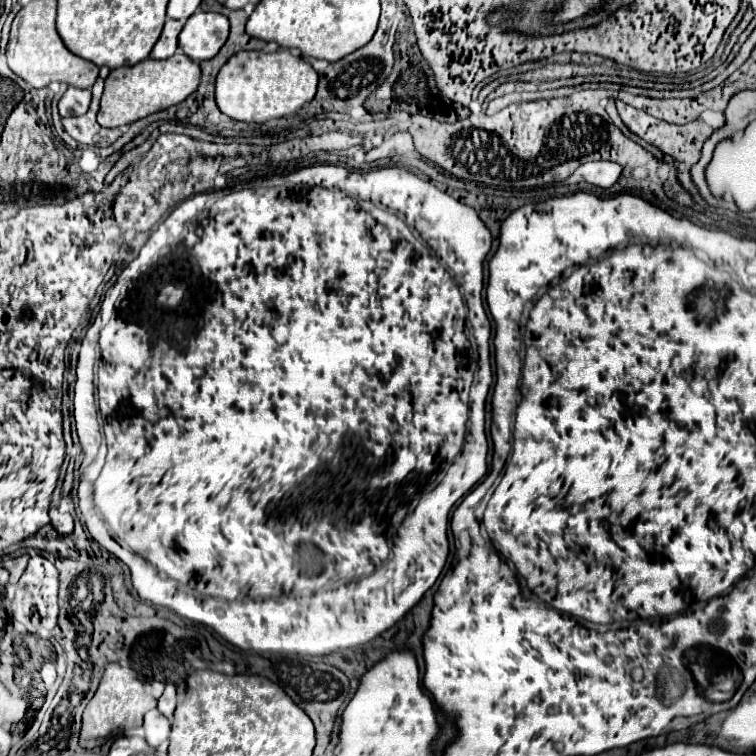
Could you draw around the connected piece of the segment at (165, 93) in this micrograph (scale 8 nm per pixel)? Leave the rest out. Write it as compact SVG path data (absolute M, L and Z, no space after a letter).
M181 49L173 57L163 61L145 59L133 67L113 69L105 79L105 91L101 97L101 109L97 121L101 127L121 127L135 123L151 113L169 109L171 105L185 101L185 97L197 91L199 81L201 81L199 65L191 61Z

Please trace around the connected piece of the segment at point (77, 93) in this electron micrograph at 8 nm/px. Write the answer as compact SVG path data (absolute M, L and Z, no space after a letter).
M69 87L65 91L65 95L59 99L59 113L61 113L61 117L83 115L83 113L87 113L89 103L91 103L91 89Z

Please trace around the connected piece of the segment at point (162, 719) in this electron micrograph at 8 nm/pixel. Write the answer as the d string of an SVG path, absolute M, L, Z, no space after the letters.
M157 709L149 711L145 715L145 723L143 723L143 733L145 733L145 741L151 747L159 747L163 741L169 739L169 731L171 731L171 723L165 715L161 715Z

